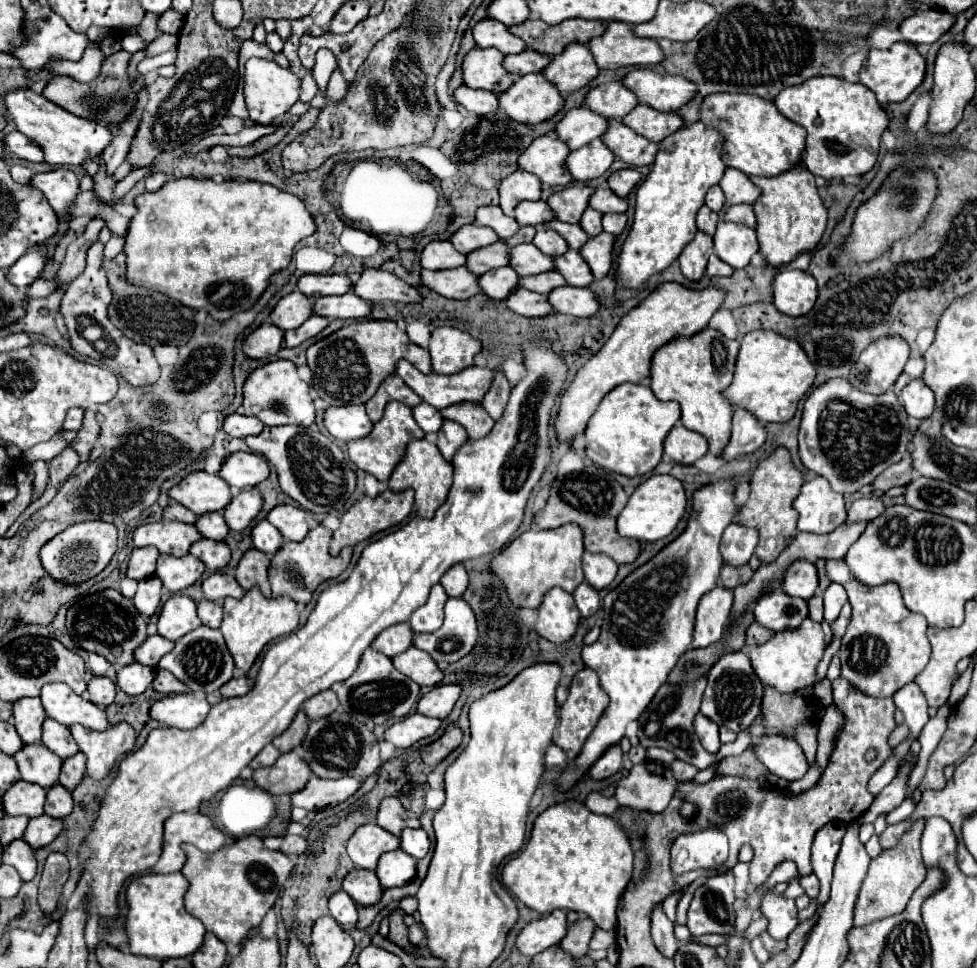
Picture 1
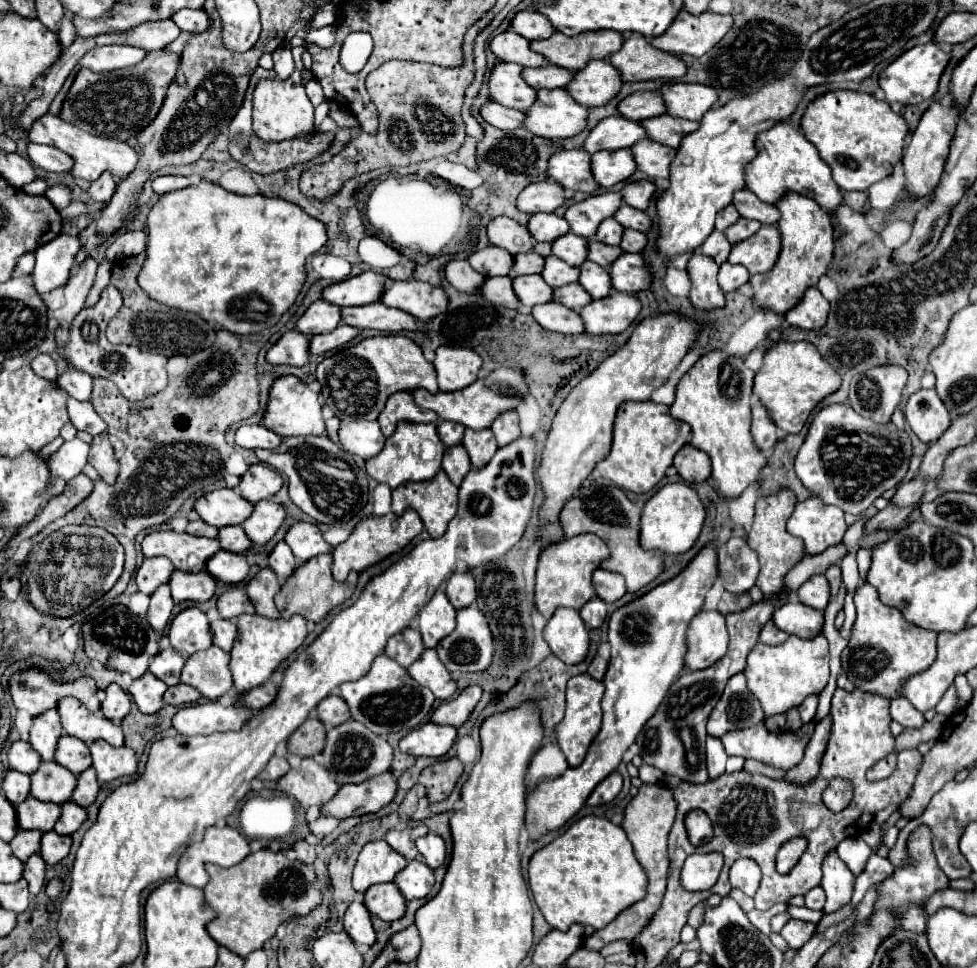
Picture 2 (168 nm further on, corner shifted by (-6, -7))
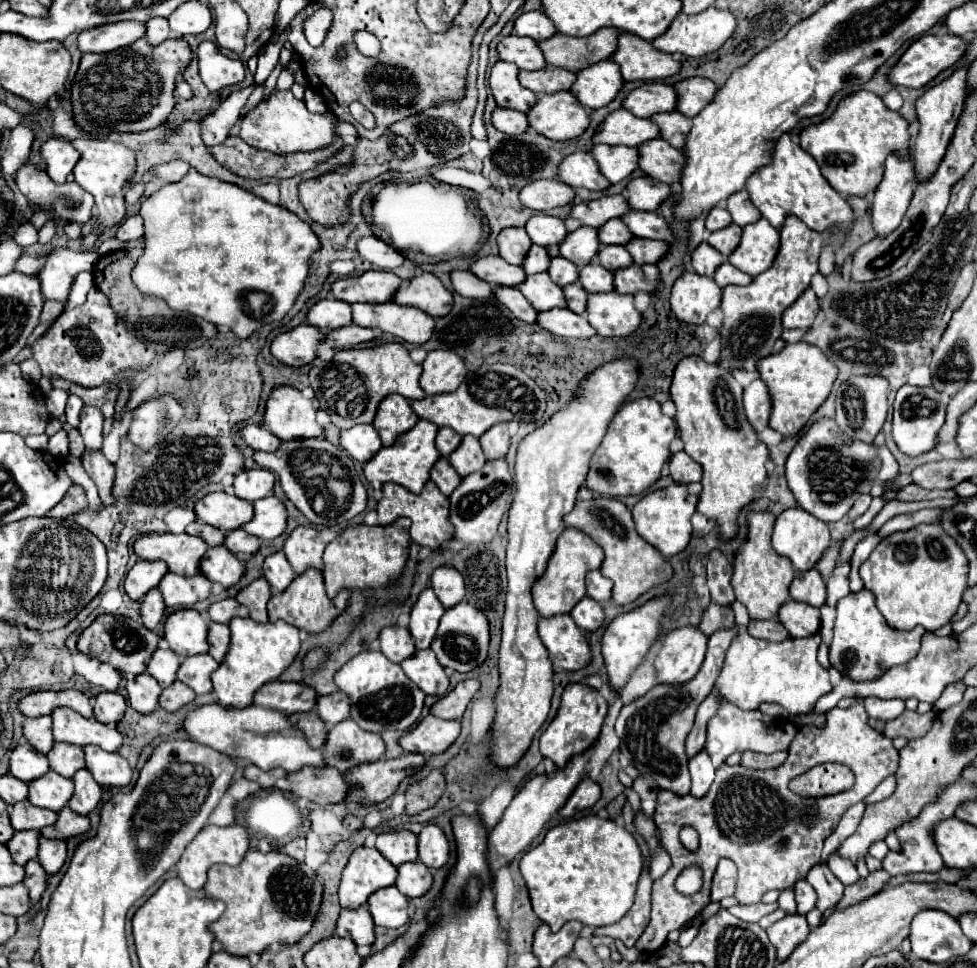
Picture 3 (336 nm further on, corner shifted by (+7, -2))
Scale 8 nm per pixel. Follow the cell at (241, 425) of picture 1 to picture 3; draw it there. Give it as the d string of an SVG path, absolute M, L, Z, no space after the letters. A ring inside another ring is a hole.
M244 424L240 430L238 430L238 436L254 450L264 450L264 452L274 452L280 444L280 440L268 432L264 426L260 424Z

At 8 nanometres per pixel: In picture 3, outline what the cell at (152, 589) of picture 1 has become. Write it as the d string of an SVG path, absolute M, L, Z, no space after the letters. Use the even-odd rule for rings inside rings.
M158 588L150 590L142 602L140 602L140 616L142 616L142 624L148 628L148 630L156 630L158 622L162 620L162 614L164 614L164 600L162 600L162 594Z

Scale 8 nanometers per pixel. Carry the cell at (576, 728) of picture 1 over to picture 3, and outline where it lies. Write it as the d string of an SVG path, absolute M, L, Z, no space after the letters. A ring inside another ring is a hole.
M578 682L568 684L562 692L560 708L558 708L554 720L548 724L548 728L540 736L542 756L550 758L556 766L564 766L574 754L584 752L590 744L596 742L596 738L600 736L600 728L606 718L606 712L608 712L608 704L598 690L594 690L586 684L578 684Z

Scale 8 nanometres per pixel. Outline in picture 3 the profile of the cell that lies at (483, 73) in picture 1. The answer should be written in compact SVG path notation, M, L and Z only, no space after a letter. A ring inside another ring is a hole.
M498 60L492 66L488 86L496 104L502 108L526 112L536 102L536 94L532 94L518 82L518 66L510 62Z

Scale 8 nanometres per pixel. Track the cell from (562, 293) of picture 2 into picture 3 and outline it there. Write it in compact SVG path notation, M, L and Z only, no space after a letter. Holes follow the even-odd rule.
M574 282L570 286L564 286L562 292L564 292L564 298L566 298L566 306L570 310L574 310L576 314L582 314L586 310L586 296L588 296L588 292L582 286L578 286L578 282Z

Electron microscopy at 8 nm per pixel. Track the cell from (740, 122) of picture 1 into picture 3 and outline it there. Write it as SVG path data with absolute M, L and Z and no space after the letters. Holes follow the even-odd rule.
M782 134L778 140L774 140L772 162L768 166L762 166L748 178L746 192L750 194L754 206L774 228L780 228L788 214L796 214L808 228L818 232L832 226L844 230L850 228L854 220L852 208L848 206L846 198L828 184L828 180L820 172L818 162L810 154L806 154L800 144L792 144L788 134Z

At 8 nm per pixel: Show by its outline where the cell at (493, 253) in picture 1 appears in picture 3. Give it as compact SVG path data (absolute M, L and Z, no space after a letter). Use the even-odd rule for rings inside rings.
M532 244L532 248L528 250L524 262L522 262L522 270L526 274L536 274L536 272L546 272L548 270L548 262L550 262L550 256L546 252L546 248L538 246L538 244Z

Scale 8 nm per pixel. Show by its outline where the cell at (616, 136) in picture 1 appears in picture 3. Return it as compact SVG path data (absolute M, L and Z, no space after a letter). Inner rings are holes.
M654 138L654 140L640 144L638 152L640 152L638 168L642 172L646 172L648 176L652 176L660 182L666 182L666 184L678 182L682 162L684 162L684 154L680 150L672 148L662 138Z

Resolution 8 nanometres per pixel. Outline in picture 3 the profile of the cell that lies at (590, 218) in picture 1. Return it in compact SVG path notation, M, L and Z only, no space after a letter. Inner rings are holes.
M612 218L606 226L598 228L600 244L626 244L632 238L632 232L620 222L620 218Z

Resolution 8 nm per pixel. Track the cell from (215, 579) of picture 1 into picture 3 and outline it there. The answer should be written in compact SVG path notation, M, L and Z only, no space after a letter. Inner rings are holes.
M226 598L226 600L220 600L220 602L214 602L208 610L210 618L214 622L222 622L222 624L228 624L230 618L234 616L248 616L248 610L246 606L238 604L236 598Z

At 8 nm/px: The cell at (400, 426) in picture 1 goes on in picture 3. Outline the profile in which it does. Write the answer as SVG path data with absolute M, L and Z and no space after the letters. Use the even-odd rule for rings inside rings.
M420 420L412 430L408 430L406 434L398 436L398 442L394 442L394 446L382 446L378 450L378 454L374 454L374 458L370 462L364 464L364 476L368 482L396 482L404 488L408 488L414 494L420 494L422 486L426 484L428 476L430 476L430 468L432 464L440 458L440 452L436 450L434 444L434 436L436 436L438 426Z

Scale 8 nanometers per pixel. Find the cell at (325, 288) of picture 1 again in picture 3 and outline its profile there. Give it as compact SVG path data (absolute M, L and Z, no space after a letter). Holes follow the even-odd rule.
M368 270L360 276L350 276L336 280L332 284L332 296L336 300L346 300L350 304L354 302L390 302L392 294L398 290L402 280L392 272L380 272L380 270Z

